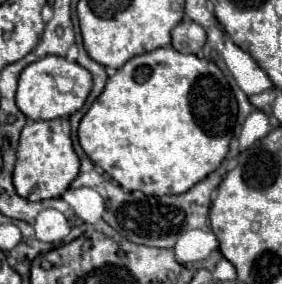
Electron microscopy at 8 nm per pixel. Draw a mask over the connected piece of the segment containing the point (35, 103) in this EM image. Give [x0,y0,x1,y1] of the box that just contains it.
[16,56,92,120]

